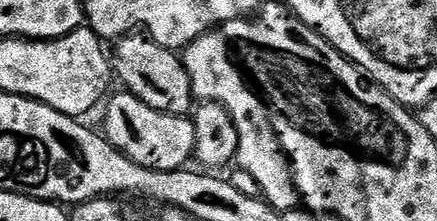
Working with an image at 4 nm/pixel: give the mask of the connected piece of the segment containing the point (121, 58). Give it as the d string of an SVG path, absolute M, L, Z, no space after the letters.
M129 34L121 36L115 41L116 56L114 54L114 76L117 81L124 83L123 87L132 95L137 96L146 106L159 112L174 114L175 116L188 116L194 108L192 83L190 74L186 70L183 59L173 49L154 42L147 34Z

